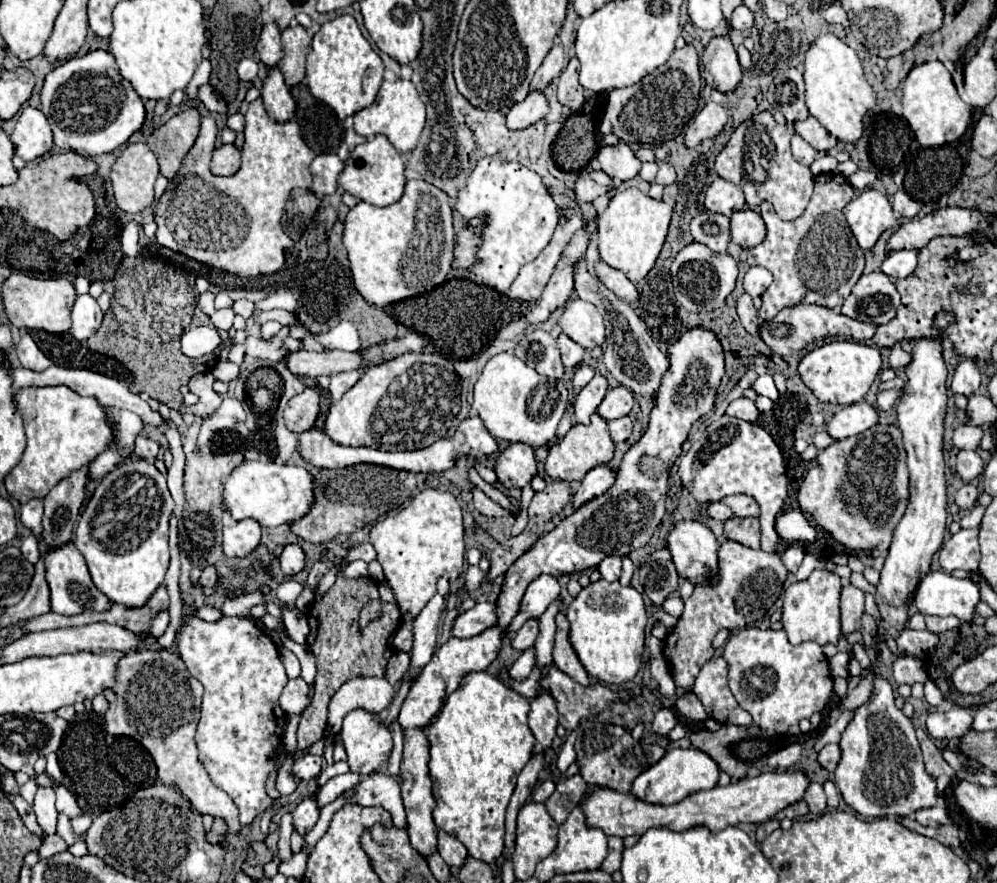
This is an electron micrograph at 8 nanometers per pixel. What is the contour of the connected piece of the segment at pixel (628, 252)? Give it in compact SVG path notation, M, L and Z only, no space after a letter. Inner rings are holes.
M625 189L611 197L609 207L597 219L599 255L601 259L623 271L631 283L639 283L653 269L659 251L667 237L667 227L671 221L673 207L665 201L655 201L639 189Z

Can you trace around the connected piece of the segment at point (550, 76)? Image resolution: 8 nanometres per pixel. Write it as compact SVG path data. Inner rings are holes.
M555 39L551 51L547 53L545 61L541 63L541 67L537 69L537 73L533 75L533 81L531 81L531 89L533 91L543 91L563 69L565 65L565 53L563 53L563 47L561 47L561 41Z

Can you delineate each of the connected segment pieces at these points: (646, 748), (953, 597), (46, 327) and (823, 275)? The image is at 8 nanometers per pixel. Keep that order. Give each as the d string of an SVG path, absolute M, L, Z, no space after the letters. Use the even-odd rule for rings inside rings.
M583 719L577 727L575 753L579 773L587 785L599 785L621 793L629 793L633 779L651 765L655 765L665 755L665 749L659 745L645 745L641 741L635 741L631 733L619 725L603 725L593 719Z
M927 573L913 597L913 603L923 615L947 617L955 615L961 623L967 623L975 615L975 607L981 601L979 585L971 579L955 579L949 573Z
M13 273L5 279L1 297L5 319L17 329L65 333L71 327L71 307L75 303L77 293L67 279L35 279L23 273Z
M825 173L815 177L815 191L799 219L783 221L777 217L773 205L761 203L761 217L767 225L767 237L761 245L747 249L747 263L761 265L773 273L773 283L763 293L761 319L773 319L783 307L797 303L811 303L821 307L839 307L851 293L853 285L863 273L863 251L857 245L845 217L843 207L855 197L855 189L839 173Z

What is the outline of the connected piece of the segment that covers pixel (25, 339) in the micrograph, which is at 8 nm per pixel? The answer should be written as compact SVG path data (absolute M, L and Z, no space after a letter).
M27 333L15 343L15 353L19 357L21 367L25 367L25 369L43 371L43 369L47 369L51 365L51 361L39 351L39 347L35 345L35 341Z

